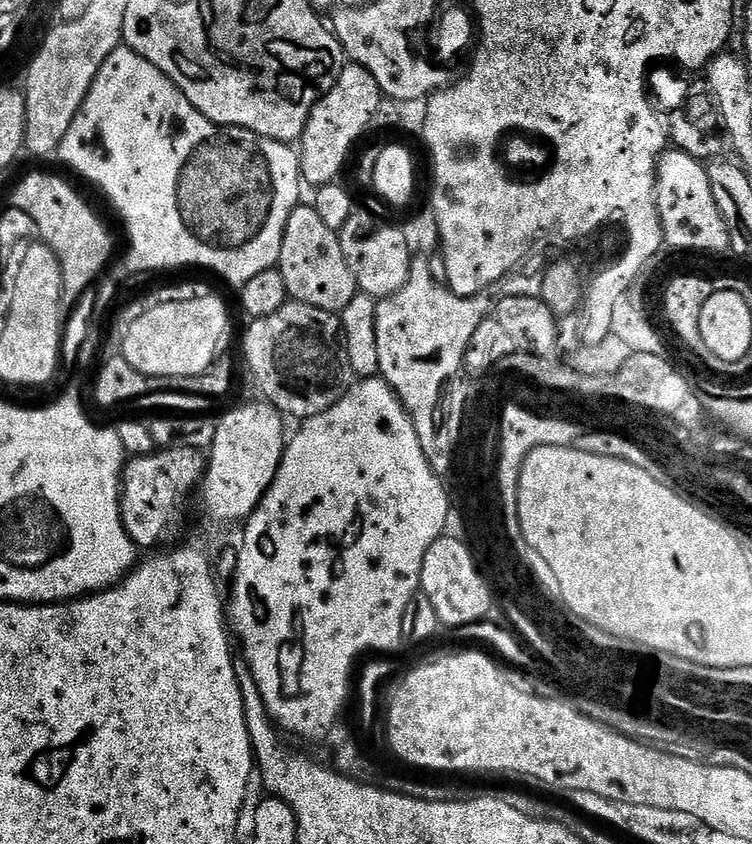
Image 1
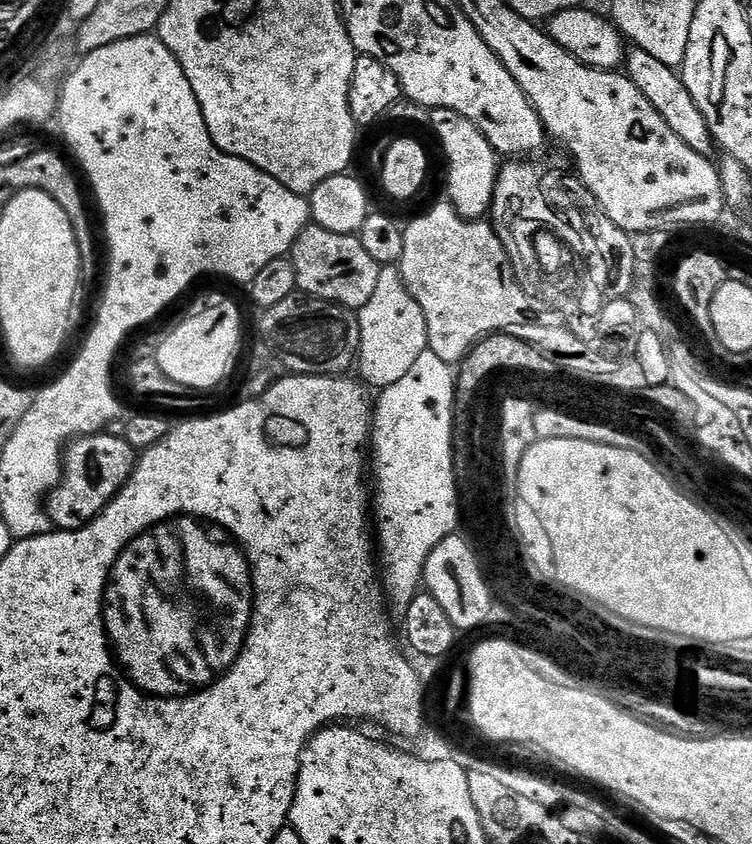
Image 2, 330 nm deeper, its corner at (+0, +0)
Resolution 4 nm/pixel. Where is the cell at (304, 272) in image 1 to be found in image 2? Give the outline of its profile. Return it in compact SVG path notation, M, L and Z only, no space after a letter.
M315 226L306 227L302 234L298 234L290 259L296 275L296 287L303 295L313 296L331 304L341 304L349 310L359 310L366 306L366 302L370 302L370 294L374 294L374 282L378 282L378 274L382 267L378 262L374 262L374 258L370 258L370 254L362 246L359 235L334 234L334 230Z

